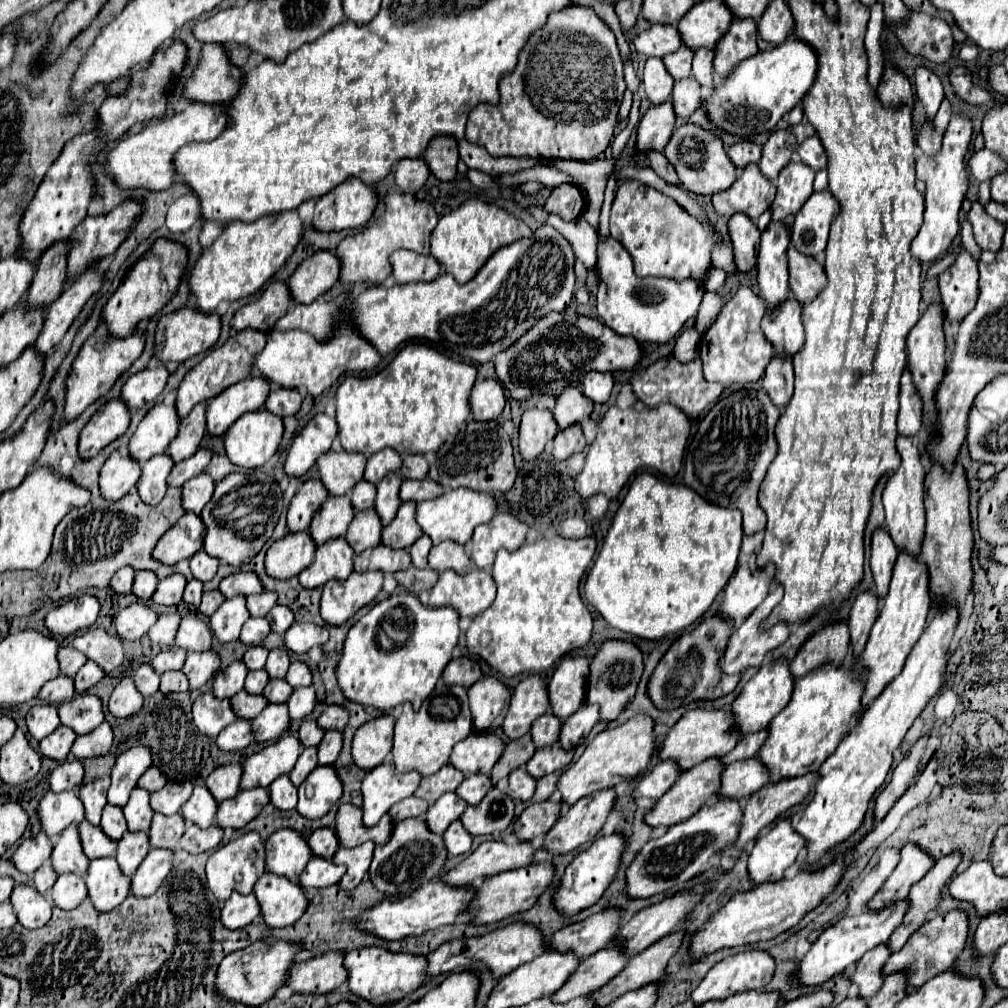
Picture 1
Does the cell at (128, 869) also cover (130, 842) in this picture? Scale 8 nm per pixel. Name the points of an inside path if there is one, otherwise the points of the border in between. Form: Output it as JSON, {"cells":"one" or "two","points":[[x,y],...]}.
{"cells":"one","points":[[123,854]]}

